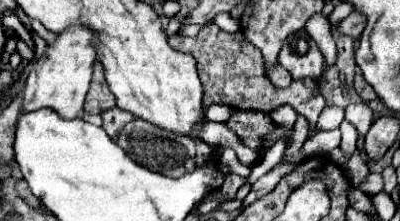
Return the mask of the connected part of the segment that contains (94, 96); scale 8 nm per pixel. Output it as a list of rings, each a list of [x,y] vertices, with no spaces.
[[[95,62],[91,88],[89,88],[87,100],[85,100],[85,112],[101,114],[101,112],[105,112],[107,108],[113,108],[113,106],[115,106],[115,96],[107,88],[107,82],[105,82],[105,76],[103,76],[103,66],[99,62]]]

